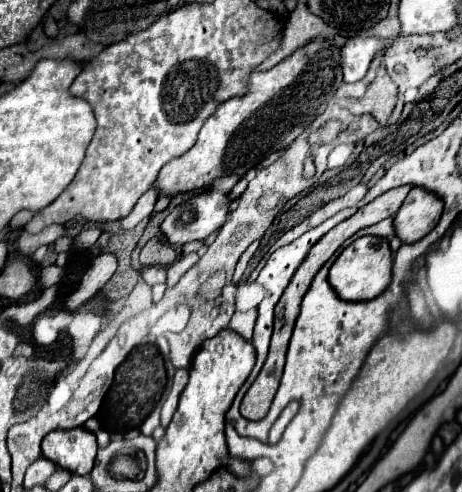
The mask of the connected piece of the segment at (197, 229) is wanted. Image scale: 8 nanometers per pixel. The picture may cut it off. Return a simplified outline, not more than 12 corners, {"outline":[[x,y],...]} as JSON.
{"outline":[[200,192],[162,222],[170,244],[206,240],[230,214],[230,196]]}

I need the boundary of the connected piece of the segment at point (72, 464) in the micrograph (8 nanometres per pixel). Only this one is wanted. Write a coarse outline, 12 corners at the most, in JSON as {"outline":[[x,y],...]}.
{"outline":[[56,430],[42,456],[78,476],[90,474],[96,436]]}

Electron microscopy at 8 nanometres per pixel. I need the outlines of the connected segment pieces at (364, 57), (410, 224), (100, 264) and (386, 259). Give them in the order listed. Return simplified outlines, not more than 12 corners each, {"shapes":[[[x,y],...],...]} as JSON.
{"shapes":[[[352,38],[342,48],[344,82],[366,76],[390,38]],[[412,188],[394,216],[400,242],[416,242],[438,224],[440,198]],[[98,254],[66,300],[76,310],[112,278],[116,256]],[[388,240],[346,246],[328,282],[348,302],[372,300],[390,284]]]}

